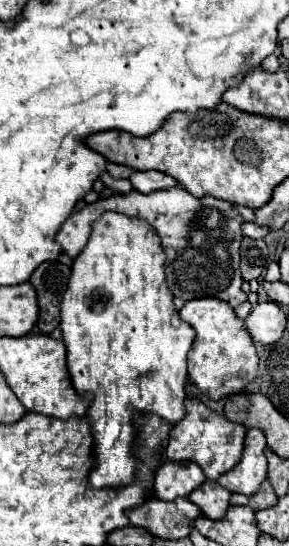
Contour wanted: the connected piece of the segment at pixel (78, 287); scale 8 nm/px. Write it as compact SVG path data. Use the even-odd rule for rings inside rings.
M105 212L99 220L93 222L93 232L91 238L87 242L87 246L77 254L77 258L71 264L71 276L67 282L67 290L63 294L61 300L61 332L63 332L63 342L67 346L67 368L71 372L71 380L77 392L85 394L91 392L95 398L87 410L89 422L91 422L91 430L93 430L93 438L95 438L95 458L97 458L97 468L91 472L89 476L89 484L93 488L119 488L123 484L133 482L135 478L135 468L137 468L137 460L131 456L133 454L133 444L135 444L135 426L133 426L133 412L147 412L147 414L159 414L161 418L165 418L167 422L171 420L171 424L177 424L183 416L185 416L185 382L187 382L187 352L191 350L191 344L195 340L195 330L179 318L179 312L175 310L173 304L173 292L169 290L167 282L165 282L165 252L163 246L155 234L155 230L139 218L129 218L125 214L119 212Z

